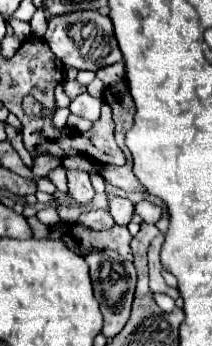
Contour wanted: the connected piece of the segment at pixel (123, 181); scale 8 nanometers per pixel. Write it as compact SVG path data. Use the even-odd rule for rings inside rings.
M123 146L123 152L125 152L125 156L127 156L127 166L123 166L123 168L103 166L103 168L101 168L101 176L103 176L109 184L113 184L113 186L117 186L117 188L121 188L121 190L125 190L125 192L145 192L143 186L139 184L137 176L133 174L131 152L127 150L127 146Z

